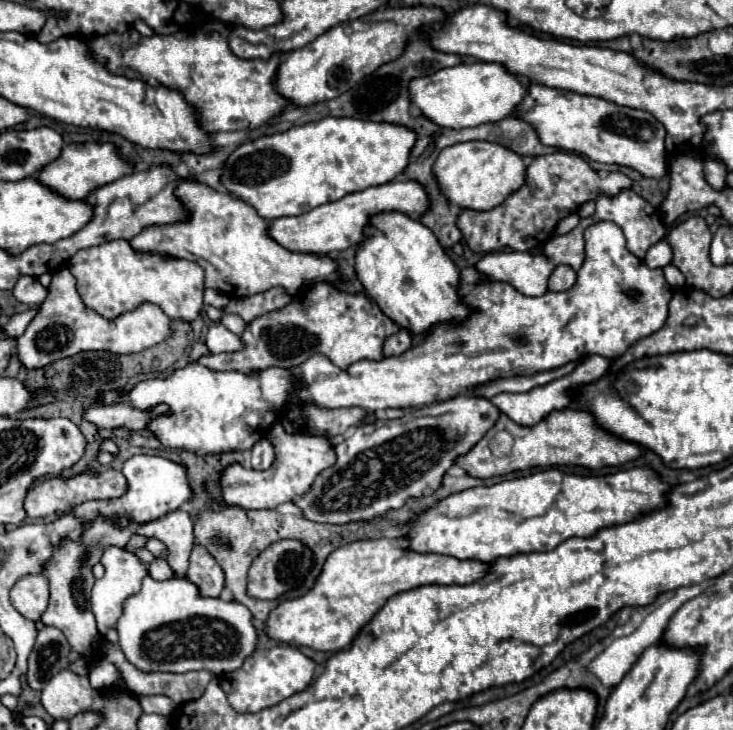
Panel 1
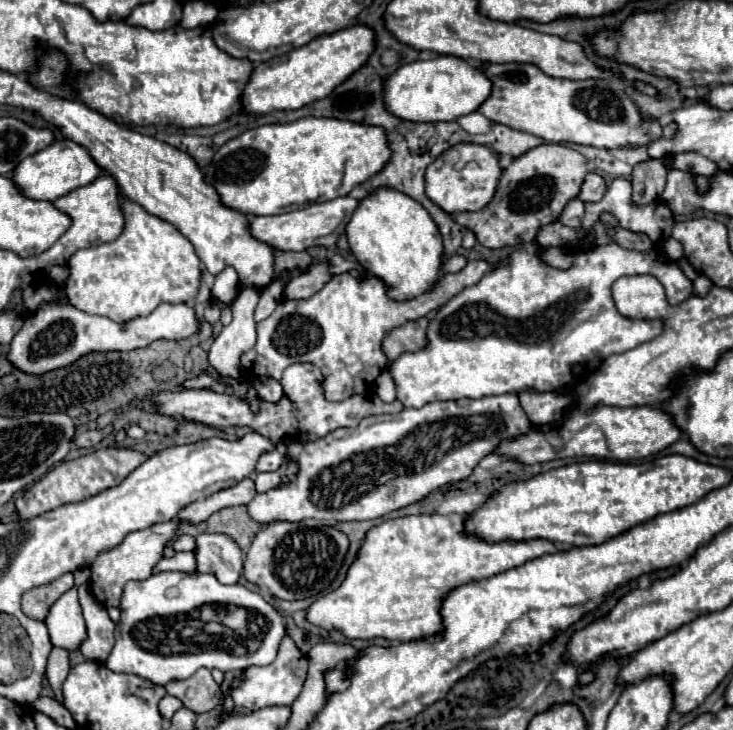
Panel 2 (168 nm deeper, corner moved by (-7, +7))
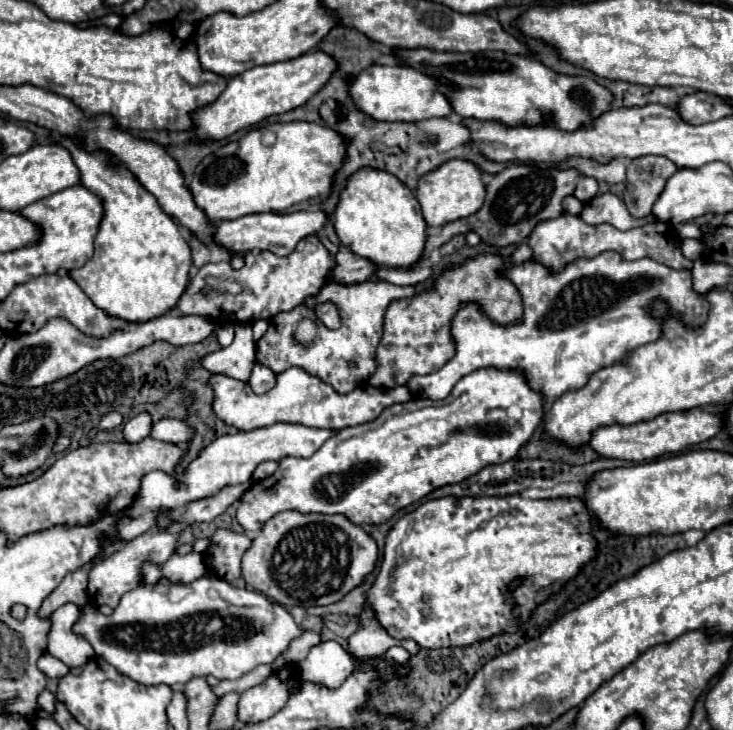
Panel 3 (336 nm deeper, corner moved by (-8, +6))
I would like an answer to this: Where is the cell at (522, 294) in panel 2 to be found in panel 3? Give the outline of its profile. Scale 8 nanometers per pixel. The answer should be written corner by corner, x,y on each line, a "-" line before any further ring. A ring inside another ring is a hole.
606,251
594,259
576,259
562,271
552,271
530,259
516,265
508,263
504,277
520,291
524,303
522,321
500,325
478,303
462,303
450,321
450,335
456,345
454,357
430,375
410,377
406,387
412,397
446,399
462,377
478,369
496,367
522,371
530,389
542,395
544,411
548,411
556,397
584,387
594,371
622,361
634,347
656,341
662,335
660,321
646,317
646,307
652,301
666,299
674,313
688,319
690,327
708,319
708,301
692,291
690,271
676,271
652,259
626,261
620,253

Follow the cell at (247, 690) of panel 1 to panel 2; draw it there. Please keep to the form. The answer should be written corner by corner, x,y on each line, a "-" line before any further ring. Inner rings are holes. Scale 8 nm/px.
285,636
275,662
245,670
245,680
241,688
231,690
231,696
235,700
235,706
241,706
245,710
261,710
267,706
291,706
299,696
305,678
307,678
307,656
295,646
295,642
289,636

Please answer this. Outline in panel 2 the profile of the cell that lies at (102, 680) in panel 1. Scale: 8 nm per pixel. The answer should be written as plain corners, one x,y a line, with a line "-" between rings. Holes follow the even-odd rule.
161,572
141,582
129,582
123,590
119,610
121,618
115,624
115,646
105,660
107,668
111,668
113,672
141,676
159,686
165,686
173,680
185,680
193,676
199,668
217,668
221,672
229,672
247,670
249,666
267,666
275,660
279,644
285,638
283,616
261,594
251,592
241,584
225,586
215,576
201,572
-
203,612
211,614
211,622
203,620

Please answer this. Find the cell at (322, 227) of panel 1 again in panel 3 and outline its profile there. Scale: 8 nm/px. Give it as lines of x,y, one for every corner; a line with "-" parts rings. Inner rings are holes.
318,209
318,211
298,211
298,213
258,213
258,215
244,215
240,219
232,219
232,221
220,221
218,223
218,233
216,233
216,241
234,251
234,253
248,253
252,249
266,249
272,251
280,257
286,257
288,253
292,253
292,249
296,249
298,241
308,237
308,235
316,235
328,221
328,215

